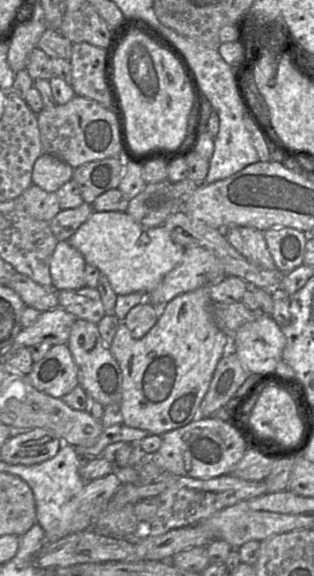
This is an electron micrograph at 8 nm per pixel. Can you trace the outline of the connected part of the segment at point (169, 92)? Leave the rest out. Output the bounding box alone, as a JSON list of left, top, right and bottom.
[114,33,195,154]

